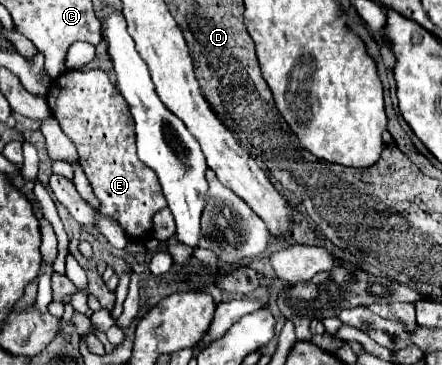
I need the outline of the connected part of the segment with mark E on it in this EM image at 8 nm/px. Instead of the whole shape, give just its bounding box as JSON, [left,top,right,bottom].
[47,69,167,241]

